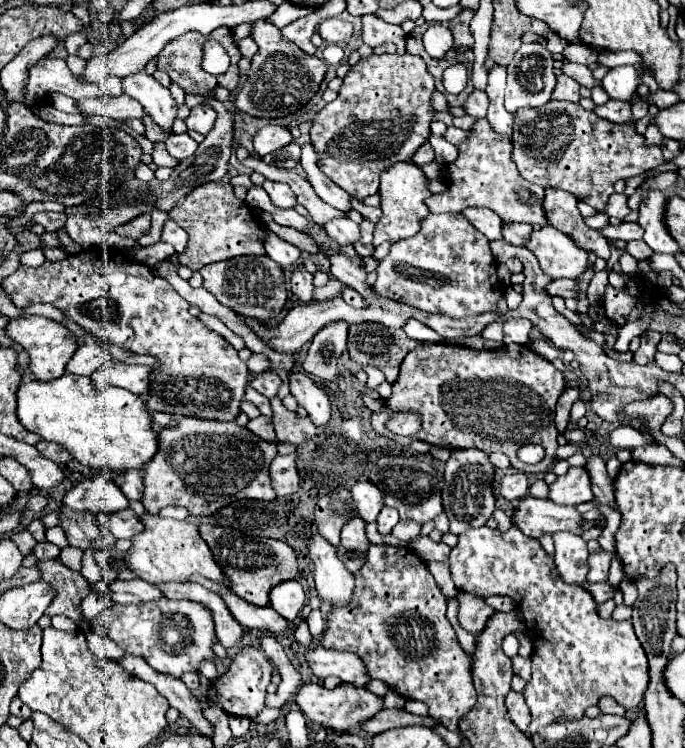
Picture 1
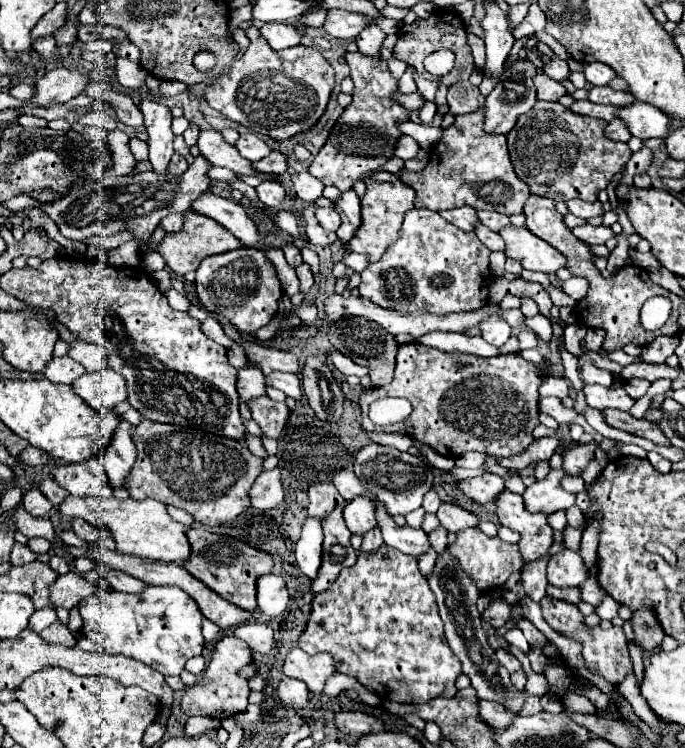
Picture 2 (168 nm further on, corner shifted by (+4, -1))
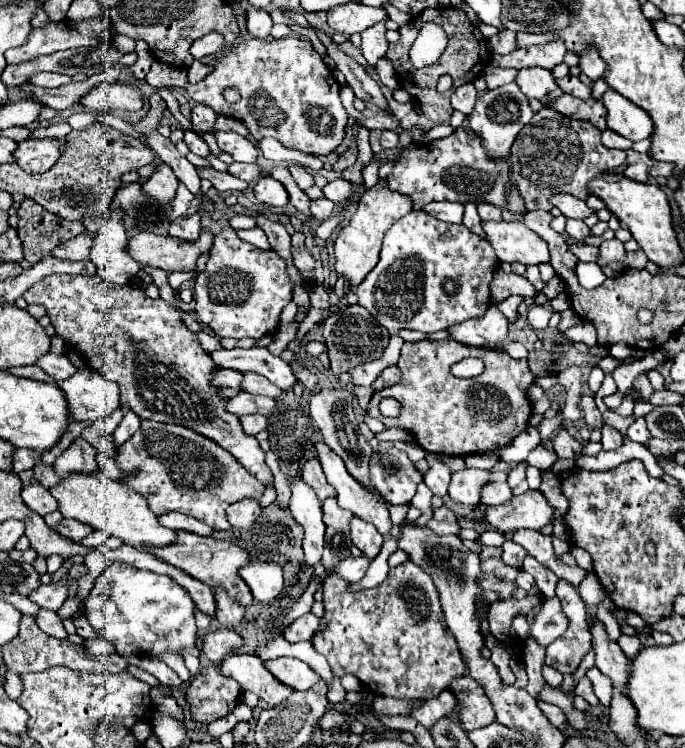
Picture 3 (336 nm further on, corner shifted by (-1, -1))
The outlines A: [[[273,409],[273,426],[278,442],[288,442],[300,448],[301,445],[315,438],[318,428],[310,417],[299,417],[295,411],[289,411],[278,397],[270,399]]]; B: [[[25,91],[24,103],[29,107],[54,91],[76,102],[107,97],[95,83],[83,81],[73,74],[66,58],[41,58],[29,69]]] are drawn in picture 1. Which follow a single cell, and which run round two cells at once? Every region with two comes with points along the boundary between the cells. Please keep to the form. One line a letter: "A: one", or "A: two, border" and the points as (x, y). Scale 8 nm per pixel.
A: one
B: one

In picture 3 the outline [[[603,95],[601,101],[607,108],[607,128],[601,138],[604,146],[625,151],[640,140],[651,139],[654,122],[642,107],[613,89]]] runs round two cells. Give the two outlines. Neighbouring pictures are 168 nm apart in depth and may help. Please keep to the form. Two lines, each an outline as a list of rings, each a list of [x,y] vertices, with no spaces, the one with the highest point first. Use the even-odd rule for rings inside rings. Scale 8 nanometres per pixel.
[[[608,89],[603,95],[601,101],[607,108],[606,121],[610,131],[614,130],[614,133],[634,143],[651,139],[654,122],[642,107],[636,106],[613,89]]]
[[[609,128],[603,130],[601,142],[608,148],[624,151],[632,149],[632,146],[634,145],[634,142],[628,140],[628,138],[621,137],[620,134],[614,133],[614,130],[610,131]]]

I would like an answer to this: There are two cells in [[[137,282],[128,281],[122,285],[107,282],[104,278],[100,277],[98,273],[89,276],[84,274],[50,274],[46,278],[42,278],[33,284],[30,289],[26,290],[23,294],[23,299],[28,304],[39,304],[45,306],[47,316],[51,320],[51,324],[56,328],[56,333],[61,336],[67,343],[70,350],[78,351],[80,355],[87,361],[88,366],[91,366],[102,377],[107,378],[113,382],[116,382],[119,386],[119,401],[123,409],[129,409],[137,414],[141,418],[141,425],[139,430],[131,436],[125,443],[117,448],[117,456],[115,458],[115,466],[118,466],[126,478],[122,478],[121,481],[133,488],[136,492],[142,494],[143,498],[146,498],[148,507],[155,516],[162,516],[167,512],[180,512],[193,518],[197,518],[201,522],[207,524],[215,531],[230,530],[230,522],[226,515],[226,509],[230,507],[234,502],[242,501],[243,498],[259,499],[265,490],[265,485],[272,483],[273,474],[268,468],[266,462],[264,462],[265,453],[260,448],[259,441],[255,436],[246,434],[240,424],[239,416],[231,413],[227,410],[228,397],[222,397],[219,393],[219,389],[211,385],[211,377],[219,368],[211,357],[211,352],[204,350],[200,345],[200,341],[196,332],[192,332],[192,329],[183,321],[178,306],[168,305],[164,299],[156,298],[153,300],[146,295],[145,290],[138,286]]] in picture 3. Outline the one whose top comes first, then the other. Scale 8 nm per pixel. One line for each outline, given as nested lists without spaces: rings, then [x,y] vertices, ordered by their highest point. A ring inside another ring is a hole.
[[[98,273],[92,276],[50,274],[26,290],[23,299],[28,304],[45,306],[57,335],[65,340],[68,348],[78,351],[88,366],[102,374],[102,377],[118,384],[119,401],[123,409],[132,410],[141,419],[190,428],[230,451],[262,485],[272,483],[273,474],[264,462],[265,453],[259,441],[255,436],[246,434],[239,416],[226,408],[228,397],[222,397],[219,389],[211,385],[211,377],[219,369],[211,352],[202,348],[196,332],[192,332],[183,321],[178,306],[170,306],[162,298],[149,298],[138,285],[132,280],[122,285],[107,282]]]
[[[141,419],[139,430],[117,448],[115,466],[126,478],[121,481],[146,498],[155,516],[180,512],[207,524],[215,531],[230,530],[226,509],[243,498],[259,499],[265,485],[238,459],[214,440],[177,424]]]

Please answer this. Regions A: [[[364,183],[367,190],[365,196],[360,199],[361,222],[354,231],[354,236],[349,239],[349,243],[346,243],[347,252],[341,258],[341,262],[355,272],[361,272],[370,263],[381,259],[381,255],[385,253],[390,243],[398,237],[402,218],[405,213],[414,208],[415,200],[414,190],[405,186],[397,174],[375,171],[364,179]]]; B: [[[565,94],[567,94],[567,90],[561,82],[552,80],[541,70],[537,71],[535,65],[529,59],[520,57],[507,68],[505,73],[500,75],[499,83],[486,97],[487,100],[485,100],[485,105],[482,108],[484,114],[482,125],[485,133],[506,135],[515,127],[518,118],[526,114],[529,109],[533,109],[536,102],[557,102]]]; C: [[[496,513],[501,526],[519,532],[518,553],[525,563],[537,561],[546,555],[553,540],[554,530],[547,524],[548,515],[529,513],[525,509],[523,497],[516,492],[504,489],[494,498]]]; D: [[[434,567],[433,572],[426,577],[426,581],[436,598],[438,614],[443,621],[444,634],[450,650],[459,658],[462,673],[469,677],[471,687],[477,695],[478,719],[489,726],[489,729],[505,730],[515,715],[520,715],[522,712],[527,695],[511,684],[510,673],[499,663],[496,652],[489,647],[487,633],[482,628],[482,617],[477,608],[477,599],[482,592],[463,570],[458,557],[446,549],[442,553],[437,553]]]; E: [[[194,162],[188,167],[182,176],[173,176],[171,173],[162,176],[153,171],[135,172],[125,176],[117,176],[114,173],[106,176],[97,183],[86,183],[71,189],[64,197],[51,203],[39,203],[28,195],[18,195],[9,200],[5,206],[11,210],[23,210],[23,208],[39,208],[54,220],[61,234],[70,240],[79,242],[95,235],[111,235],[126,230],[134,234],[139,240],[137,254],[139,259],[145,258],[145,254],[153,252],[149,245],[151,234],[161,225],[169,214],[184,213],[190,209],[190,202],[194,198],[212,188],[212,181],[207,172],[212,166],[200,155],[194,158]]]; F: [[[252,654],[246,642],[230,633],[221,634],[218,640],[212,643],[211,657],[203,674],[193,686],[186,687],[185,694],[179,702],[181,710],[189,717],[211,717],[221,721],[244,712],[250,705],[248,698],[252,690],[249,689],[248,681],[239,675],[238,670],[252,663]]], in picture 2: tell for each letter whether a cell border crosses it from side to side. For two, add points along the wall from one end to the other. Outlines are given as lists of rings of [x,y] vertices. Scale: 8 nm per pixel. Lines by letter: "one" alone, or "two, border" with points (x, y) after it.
A: two, border (347, 252), (363, 252), (370, 262)
B: two, border (537, 71), (532, 76), (533, 89), (537, 101)
C: one
D: two, border (478, 699), (496, 701), (507, 712), (514, 715)
E: one
F: one

